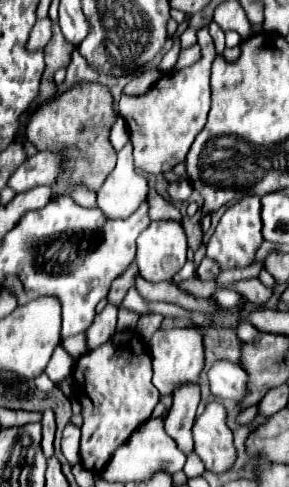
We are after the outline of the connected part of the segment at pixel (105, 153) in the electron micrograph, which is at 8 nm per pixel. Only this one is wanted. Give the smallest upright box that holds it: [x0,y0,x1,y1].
[28,83,116,195]

